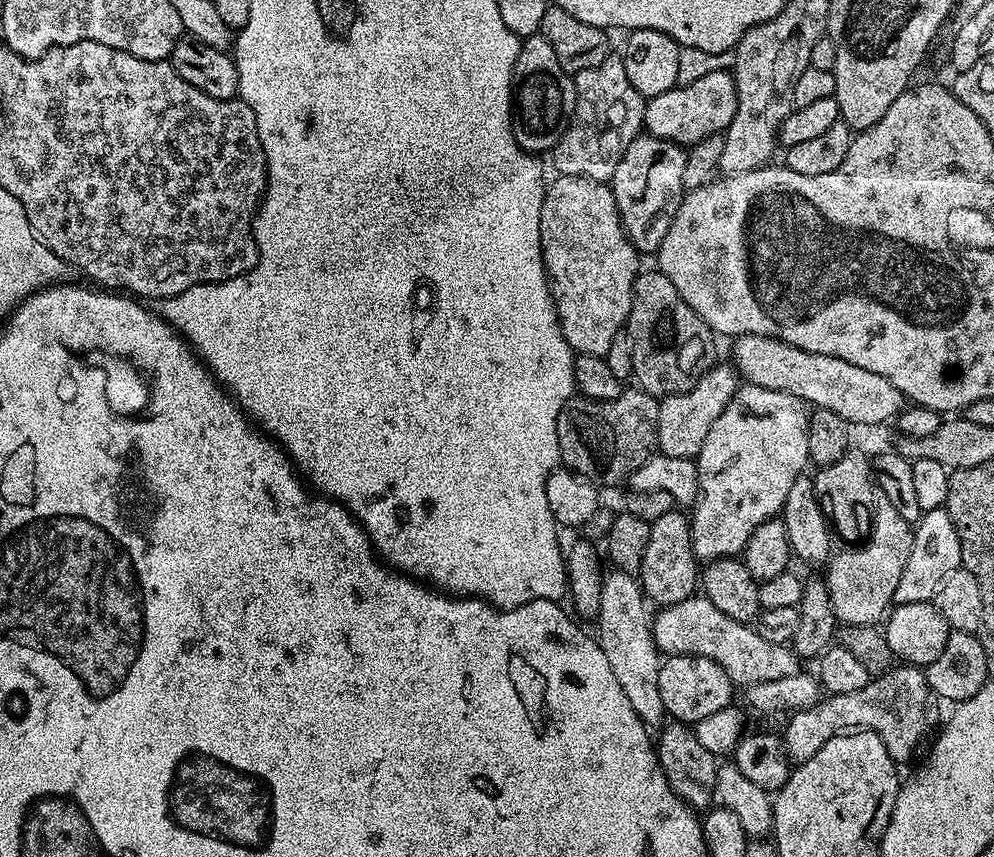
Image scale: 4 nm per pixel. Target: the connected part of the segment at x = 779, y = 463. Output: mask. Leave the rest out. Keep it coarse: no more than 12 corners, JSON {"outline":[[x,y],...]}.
{"outline":[[745,383],[694,458],[697,561],[736,558],[809,467],[794,394]]}

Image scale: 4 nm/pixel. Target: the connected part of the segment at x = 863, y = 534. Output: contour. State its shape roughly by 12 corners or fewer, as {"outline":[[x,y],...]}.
{"outline":[[849,447],[815,473],[835,535],[872,534],[878,489],[869,453]]}

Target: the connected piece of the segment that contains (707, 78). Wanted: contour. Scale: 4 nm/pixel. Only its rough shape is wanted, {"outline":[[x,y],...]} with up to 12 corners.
{"outline":[[715,72],[651,97],[647,135],[691,146],[727,130],[736,77]]}

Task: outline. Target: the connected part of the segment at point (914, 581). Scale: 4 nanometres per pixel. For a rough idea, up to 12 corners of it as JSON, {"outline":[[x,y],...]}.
{"outline":[[947,507],[923,513],[895,603],[935,601],[961,567]]}

